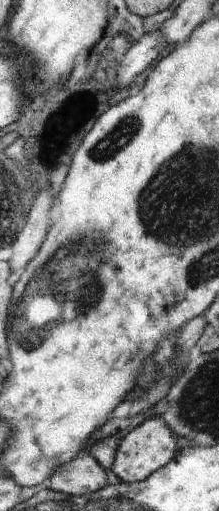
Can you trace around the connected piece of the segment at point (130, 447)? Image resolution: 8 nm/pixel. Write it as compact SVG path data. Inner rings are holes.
M150 417L143 420L130 431L118 445L116 457L111 467L121 482L140 482L147 479L153 472L167 465L175 457L177 441L173 432L161 417Z

